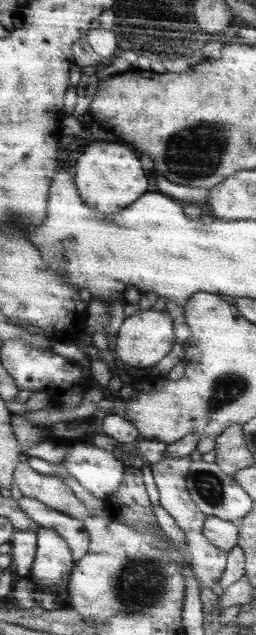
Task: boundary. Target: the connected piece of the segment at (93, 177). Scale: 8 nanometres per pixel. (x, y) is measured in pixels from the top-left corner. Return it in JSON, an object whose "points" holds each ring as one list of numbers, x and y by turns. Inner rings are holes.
{"points":[[93,144,77,162,77,186,89,208,117,214,149,192,149,176,141,158,121,144]]}

